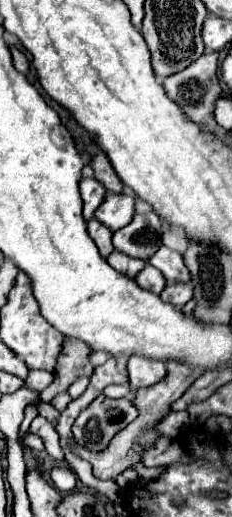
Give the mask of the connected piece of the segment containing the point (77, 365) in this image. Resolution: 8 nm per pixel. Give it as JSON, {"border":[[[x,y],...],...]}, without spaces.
{"border":[[[67,339],[63,343],[63,353],[57,357],[55,379],[39,395],[42,402],[49,403],[59,393],[66,392],[68,387],[79,377],[91,377],[89,363],[91,349],[77,339]]]}

